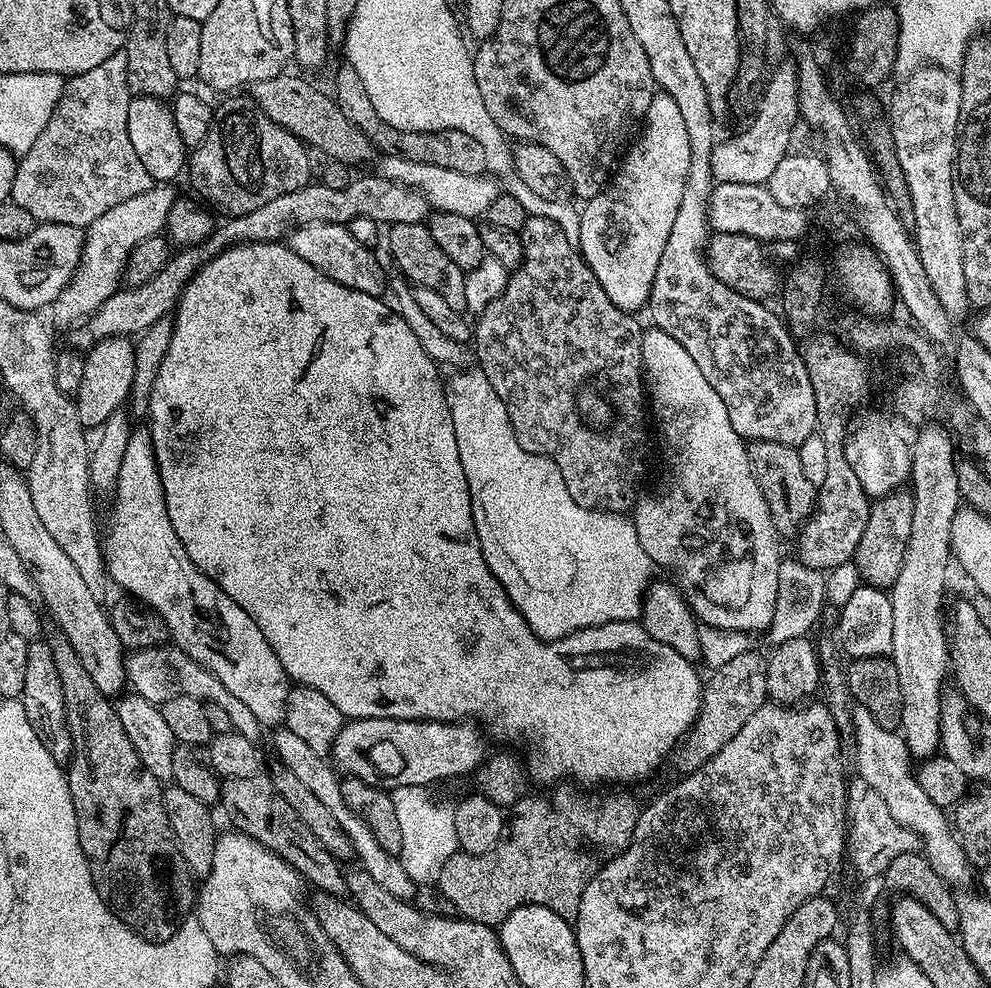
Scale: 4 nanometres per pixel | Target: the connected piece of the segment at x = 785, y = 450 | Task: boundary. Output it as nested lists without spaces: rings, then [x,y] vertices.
[[[754,440],[747,445],[747,449],[750,470],[758,482],[758,490],[762,490],[762,498],[766,498],[766,510],[770,510],[770,518],[777,533],[784,538],[795,537],[816,507],[817,485],[812,484],[810,478],[806,478],[802,462],[798,459],[793,445]]]

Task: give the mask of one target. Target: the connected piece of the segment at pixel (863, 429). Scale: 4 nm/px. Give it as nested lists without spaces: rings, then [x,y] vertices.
[[[868,412],[860,420],[860,425],[856,429],[853,427],[847,433],[844,442],[844,453],[846,454],[846,462],[850,462],[850,470],[854,470],[854,475],[858,478],[858,482],[862,482],[864,493],[869,498],[879,498],[903,489],[909,483],[912,474],[912,449],[909,441],[904,441],[904,436],[883,416],[880,412]]]

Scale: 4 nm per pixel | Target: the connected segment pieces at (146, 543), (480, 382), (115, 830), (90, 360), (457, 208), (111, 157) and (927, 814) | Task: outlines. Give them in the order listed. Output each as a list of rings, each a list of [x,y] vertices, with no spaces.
[[[146,430],[131,433],[121,470],[132,472],[132,476],[128,476],[132,488],[124,488],[123,504],[144,504],[144,512],[152,508],[152,528],[136,528],[136,532],[124,528],[124,536],[120,536],[120,528],[116,528],[116,536],[112,536],[116,553],[103,555],[107,579],[125,588],[129,597],[153,608],[162,622],[166,622],[171,643],[210,670],[234,698],[246,702],[265,729],[283,725],[290,687],[286,670],[282,662],[278,662],[278,654],[274,654],[270,642],[262,638],[262,630],[254,626],[254,618],[205,572],[198,570],[198,566],[190,562],[182,542],[178,542],[166,510],[156,455],[152,453],[152,435]]]
[[[460,370],[452,377],[447,377],[446,391],[448,393],[448,409],[450,418],[454,422],[454,438],[458,438],[458,458],[462,458],[462,470],[466,474],[466,482],[470,486],[472,495],[472,513],[476,523],[476,533],[478,542],[482,546],[482,554],[486,558],[486,566],[498,578],[500,585],[506,590],[510,602],[526,618],[530,630],[540,640],[545,642],[550,640],[561,640],[572,632],[577,632],[583,628],[593,628],[606,622],[618,622],[619,620],[639,621],[642,616],[644,597],[653,583],[654,565],[652,559],[642,550],[642,542],[638,542],[638,530],[635,524],[627,515],[619,512],[601,512],[594,508],[583,508],[570,498],[570,490],[566,490],[566,482],[562,482],[562,474],[558,466],[549,456],[536,456],[533,452],[522,450],[514,438],[514,430],[510,418],[506,414],[506,406],[502,406],[502,398],[494,394],[494,386],[486,378],[486,374],[479,370]]]
[[[59,630],[53,631],[53,636],[49,635],[47,641],[50,654],[54,654],[54,666],[58,669],[62,698],[66,702],[66,722],[72,735],[72,759],[66,764],[68,789],[76,811],[78,842],[90,866],[92,881],[108,907],[132,931],[153,944],[166,944],[179,930],[181,922],[189,919],[198,892],[194,884],[192,888],[194,877],[172,837],[164,809],[164,788],[156,775],[142,766],[142,758],[138,758],[130,738],[126,738],[126,730],[122,730],[122,722],[118,722],[113,701],[94,686],[78,654],[74,654],[74,646],[70,646]]]
[[[111,336],[105,340],[97,340],[84,356],[84,369],[82,370],[82,386],[78,386],[74,397],[77,406],[78,418],[81,419],[85,429],[99,429],[102,424],[115,412],[121,411],[132,392],[132,383],[136,380],[136,352],[132,349],[133,341],[123,336]]]
[[[384,156],[381,159],[379,175],[390,182],[398,182],[402,186],[417,188],[428,199],[435,211],[462,214],[466,218],[476,220],[487,213],[490,202],[502,195],[497,181],[491,175],[470,176],[458,174],[456,170],[445,170],[442,166],[429,166],[426,162],[406,162],[406,158]]]
[[[123,50],[110,54],[106,62],[86,70],[86,74],[67,77],[64,93],[46,130],[42,130],[34,146],[19,157],[11,203],[22,206],[22,210],[30,210],[32,217],[40,224],[61,224],[84,230],[102,218],[106,210],[114,210],[118,202],[126,202],[126,198],[134,198],[153,187],[153,178],[146,174],[146,166],[142,166],[138,154],[134,154],[134,146],[126,130],[132,98],[133,93],[128,91],[126,54]]]
[[[859,706],[852,708],[852,722],[854,745],[856,744],[856,772],[868,783],[865,785],[871,791],[879,794],[882,797],[882,802],[886,802],[886,807],[890,810],[890,814],[893,815],[894,822],[914,830],[914,834],[920,836],[922,854],[930,862],[930,866],[934,866],[934,874],[938,874],[938,878],[942,878],[945,884],[949,886],[971,885],[968,883],[972,880],[974,865],[960,844],[960,837],[954,831],[954,824],[950,819],[949,813],[945,809],[939,808],[934,802],[930,802],[930,798],[926,798],[926,790],[922,790],[922,786],[916,781],[914,757],[909,752],[903,735],[899,731],[892,731],[880,726],[875,721],[874,716],[870,714],[870,710]]]

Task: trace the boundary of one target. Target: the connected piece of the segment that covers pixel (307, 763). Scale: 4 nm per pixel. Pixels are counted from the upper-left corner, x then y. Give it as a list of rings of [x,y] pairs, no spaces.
[[[280,726],[271,733],[271,736],[272,748],[276,751],[275,759],[283,764],[286,770],[291,770],[326,805],[326,810],[334,814],[338,826],[342,826],[346,838],[352,843],[352,851],[358,859],[359,867],[365,868],[370,878],[378,882],[378,886],[386,886],[386,890],[390,890],[390,894],[394,894],[399,900],[411,901],[415,897],[417,885],[412,883],[399,859],[393,853],[382,850],[382,846],[378,846],[378,838],[374,838],[374,830],[370,830],[364,819],[351,812],[346,802],[342,802],[341,777],[335,767],[321,753],[310,750],[310,746],[306,746],[306,742],[302,742],[302,738],[294,734],[294,730]]]

